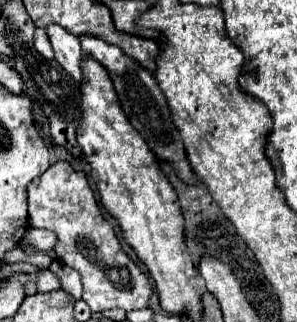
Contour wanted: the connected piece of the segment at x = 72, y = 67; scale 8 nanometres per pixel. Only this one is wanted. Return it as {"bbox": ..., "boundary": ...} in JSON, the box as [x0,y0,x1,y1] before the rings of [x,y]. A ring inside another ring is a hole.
{"bbox":[46,26,84,80],"boundary":[[[46,26],[48,40],[52,44],[56,62],[76,80],[82,80],[82,70],[80,70],[80,60],[84,56],[78,36],[70,34],[68,30],[62,30],[62,26]]]}

